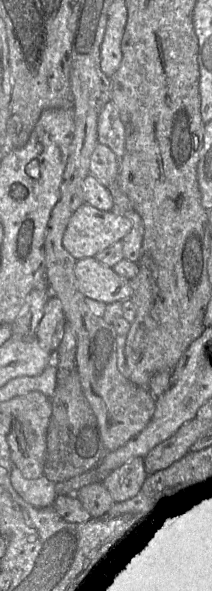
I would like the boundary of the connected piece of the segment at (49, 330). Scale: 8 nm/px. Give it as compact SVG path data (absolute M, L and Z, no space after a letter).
M51 294L46 302L43 317L36 330L40 346L54 355L62 340L66 319L61 301Z

